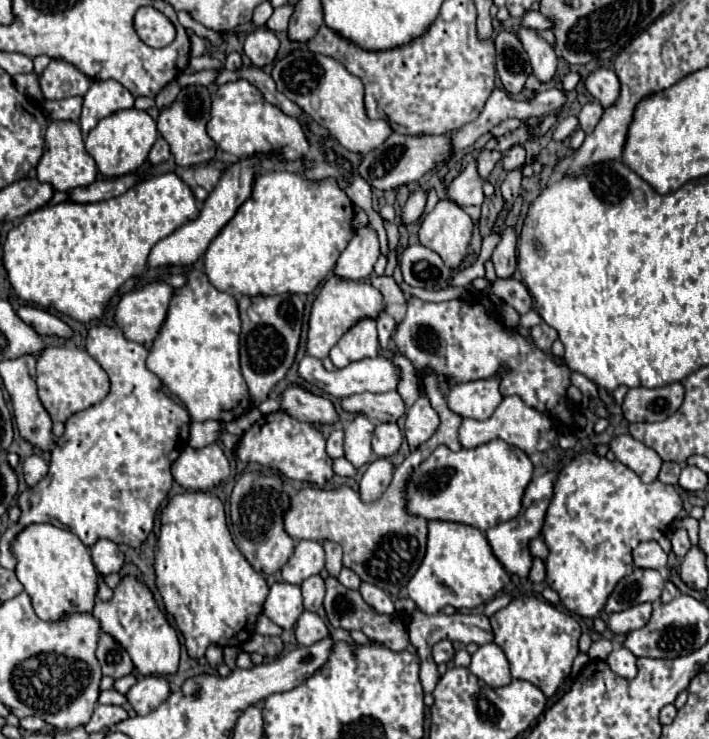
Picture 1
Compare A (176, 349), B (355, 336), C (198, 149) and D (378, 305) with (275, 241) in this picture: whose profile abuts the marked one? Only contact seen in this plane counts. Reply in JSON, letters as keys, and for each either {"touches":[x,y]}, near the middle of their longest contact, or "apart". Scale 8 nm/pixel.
{"A":{"touches":[215,286]},"B":"apart","C":"apart","D":{"touches":[323,280]}}

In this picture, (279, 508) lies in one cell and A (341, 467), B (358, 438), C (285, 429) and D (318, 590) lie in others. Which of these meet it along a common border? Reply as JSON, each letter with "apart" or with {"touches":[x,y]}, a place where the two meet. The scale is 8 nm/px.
{"A":"apart","B":"apart","C":{"touches":[272,472]},"D":"apart"}

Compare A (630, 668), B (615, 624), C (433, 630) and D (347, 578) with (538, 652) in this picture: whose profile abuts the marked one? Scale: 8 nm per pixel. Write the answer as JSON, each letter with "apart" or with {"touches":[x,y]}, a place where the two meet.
{"A":"apart","B":"apart","C":{"touches":[492,629]},"D":"apart"}

